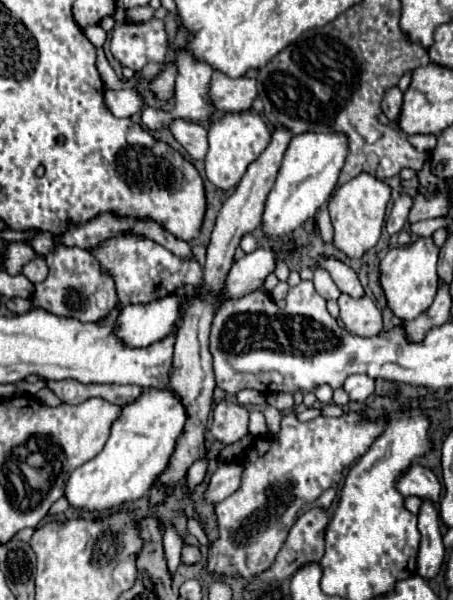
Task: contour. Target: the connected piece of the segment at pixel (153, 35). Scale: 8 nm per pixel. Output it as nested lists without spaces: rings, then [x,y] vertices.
[[[151,18],[149,22],[141,24],[117,24],[111,36],[111,52],[115,60],[135,72],[149,62],[165,62],[167,46],[167,30],[159,18]]]

